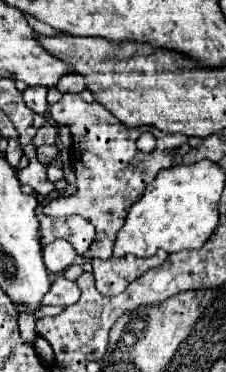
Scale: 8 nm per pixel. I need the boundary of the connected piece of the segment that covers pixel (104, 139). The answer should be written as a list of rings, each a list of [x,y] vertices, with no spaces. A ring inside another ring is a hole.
[[[66,93],[58,103],[50,107],[50,115],[56,123],[68,125],[72,133],[72,145],[70,145],[70,163],[76,173],[78,191],[74,195],[60,195],[44,205],[44,213],[58,217],[58,215],[80,215],[86,221],[90,221],[96,229],[94,243],[90,245],[90,251],[86,251],[84,259],[110,259],[114,239],[124,225],[124,219],[128,215],[128,209],[132,203],[136,203],[146,185],[154,181],[154,177],[160,173],[160,169],[170,169],[174,161],[176,149],[186,143],[186,135],[180,133],[162,133],[156,127],[136,127],[128,129],[124,123],[120,123],[104,105],[100,103],[86,103],[76,93]],[[142,133],[152,133],[158,141],[156,149],[152,153],[142,153],[136,147],[136,139]]]

